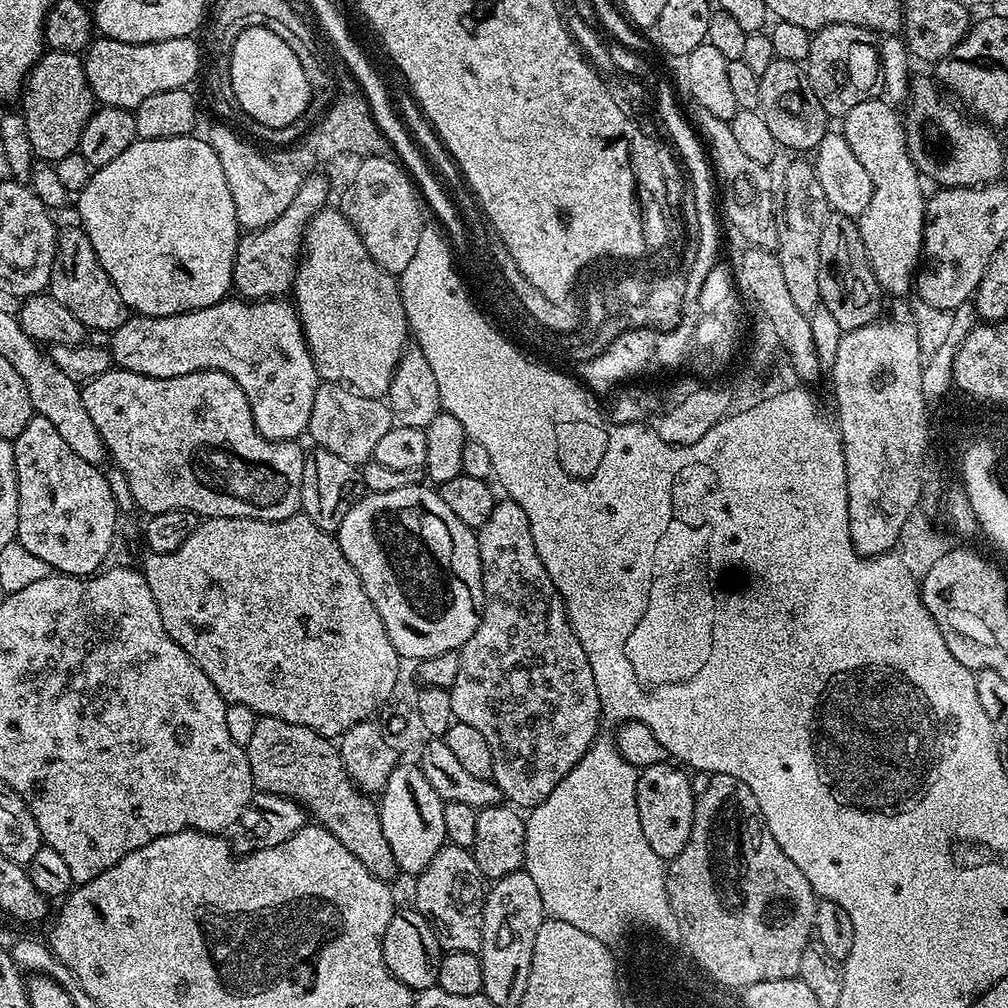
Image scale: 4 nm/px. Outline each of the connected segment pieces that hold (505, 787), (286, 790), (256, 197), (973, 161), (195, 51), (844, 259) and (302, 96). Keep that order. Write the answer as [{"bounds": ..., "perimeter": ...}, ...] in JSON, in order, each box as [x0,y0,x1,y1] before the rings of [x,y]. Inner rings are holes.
[{"bounds":[450,498,602,810],"perimeter":[[[504,498],[501,499],[486,518],[484,525],[476,532],[478,542],[478,554],[482,562],[482,586],[484,587],[484,609],[478,622],[478,630],[470,634],[466,643],[458,649],[460,661],[458,662],[458,678],[454,678],[450,691],[450,706],[454,706],[456,720],[466,722],[466,726],[474,726],[486,737],[490,745],[490,754],[494,754],[494,774],[501,797],[509,805],[520,810],[531,810],[537,804],[541,804],[552,793],[554,786],[574,770],[574,766],[584,755],[589,746],[598,739],[596,732],[602,725],[602,709],[598,698],[598,686],[594,686],[594,670],[590,670],[590,662],[586,658],[586,650],[582,650],[582,642],[574,634],[571,622],[568,621],[568,611],[564,605],[564,599],[558,594],[550,574],[546,574],[546,566],[542,566],[542,558],[538,558],[538,550],[534,546],[534,534],[530,534],[530,518],[526,518],[526,510],[518,506],[518,502]]]},{"bounds":[246,716,398,882],"perimeter":[[[262,716],[257,719],[254,734],[250,737],[246,751],[252,782],[259,791],[285,796],[288,800],[297,800],[303,804],[305,813],[315,823],[330,830],[330,834],[334,834],[334,838],[338,838],[338,842],[342,842],[342,846],[346,846],[346,850],[350,850],[350,854],[354,854],[358,862],[366,866],[366,870],[370,870],[381,880],[388,882],[391,881],[392,875],[397,875],[398,869],[394,862],[394,854],[390,850],[390,842],[386,842],[386,834],[382,834],[377,801],[369,798],[352,783],[340,757],[339,747],[329,737],[319,736],[306,726],[282,722],[273,716]]]},{"bounds":[206,123,301,230],"perimeter":[[[216,123],[218,124],[206,133],[206,139],[214,150],[214,154],[218,154],[222,174],[226,174],[226,186],[230,186],[230,198],[234,198],[234,210],[241,229],[255,230],[270,226],[270,222],[274,222],[274,218],[278,218],[278,214],[283,214],[286,206],[290,206],[290,202],[294,202],[294,194],[298,194],[300,189],[301,173],[294,170],[282,170],[278,166],[274,166],[274,162],[270,162],[263,151],[260,153],[258,149],[251,148],[234,129],[227,128],[229,126],[227,123]]]},{"bounds":[903,75,1004,188],"perimeter":[[[931,75],[920,76],[911,81],[910,84],[910,99],[907,101],[906,109],[908,108],[908,116],[903,117],[904,121],[904,137],[908,139],[908,153],[910,158],[914,162],[914,166],[920,172],[921,177],[930,179],[936,183],[936,186],[940,188],[979,188],[982,184],[990,184],[1001,179],[1000,176],[1004,172],[1004,148],[1000,145],[1000,140],[995,131],[989,125],[981,122],[979,119],[973,118],[965,109],[962,107],[959,100],[955,96],[949,94],[947,91],[942,90],[941,85],[937,83]]]},{"bounds":[83,36,202,110],"perimeter":[[[192,36],[182,38],[170,38],[162,42],[150,42],[149,44],[131,44],[130,42],[118,42],[107,38],[93,39],[87,52],[83,53],[84,69],[90,82],[92,95],[101,105],[110,108],[131,108],[135,110],[138,102],[150,98],[150,94],[162,94],[162,90],[174,90],[175,88],[188,88],[191,80],[202,72],[202,48],[195,44]]]},{"bounds":[818,212,882,333],"perimeter":[[[832,212],[826,218],[826,226],[822,226],[822,238],[818,242],[818,290],[821,305],[830,310],[830,318],[838,322],[841,333],[875,324],[881,319],[882,289],[866,258],[860,225],[853,217],[844,216],[841,212]]]},{"bounds":[230,26,313,128],"perimeter":[[[251,26],[238,34],[234,42],[230,78],[233,92],[244,116],[264,126],[284,128],[297,123],[313,99],[312,88],[302,70],[302,62],[290,50],[283,35],[271,32],[268,26]]]}]

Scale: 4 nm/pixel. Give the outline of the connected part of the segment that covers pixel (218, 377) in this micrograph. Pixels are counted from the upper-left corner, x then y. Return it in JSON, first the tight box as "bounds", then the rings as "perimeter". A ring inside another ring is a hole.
{"bounds":[80,366,306,520],"perimeter":[[[113,366],[108,369],[106,374],[98,374],[98,378],[87,381],[81,387],[80,393],[82,394],[82,402],[86,406],[86,414],[90,414],[90,419],[94,422],[94,426],[98,426],[98,434],[102,438],[107,455],[110,457],[110,460],[113,460],[120,467],[120,472],[124,475],[125,482],[128,483],[128,492],[132,495],[133,502],[144,511],[144,514],[153,516],[154,514],[166,514],[166,510],[186,510],[195,514],[197,518],[233,516],[234,518],[250,518],[251,520],[281,520],[282,518],[290,518],[291,516],[297,515],[298,509],[300,508],[300,495],[302,494],[302,466],[304,465],[304,457],[306,455],[305,449],[300,449],[299,447],[301,445],[295,440],[268,440],[265,438],[256,428],[256,423],[250,410],[250,402],[246,398],[246,394],[242,394],[242,386],[238,386],[238,382],[234,382],[234,378],[230,378],[230,374],[217,372],[215,368],[211,368],[205,372],[191,372],[190,374],[182,374],[174,378],[158,378],[157,376],[143,376],[137,372],[131,372],[125,368]]]}

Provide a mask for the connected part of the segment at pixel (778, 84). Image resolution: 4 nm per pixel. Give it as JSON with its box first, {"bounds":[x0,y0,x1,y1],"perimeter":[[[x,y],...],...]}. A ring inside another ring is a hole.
{"bounds":[759,59,830,154],"perimeter":[[[769,59],[769,64],[762,68],[760,72],[760,106],[759,114],[766,118],[766,127],[770,129],[770,134],[774,134],[777,145],[781,149],[793,148],[793,153],[808,154],[815,150],[822,142],[822,138],[830,131],[830,117],[828,111],[818,102],[818,94],[808,81],[808,73],[800,64],[795,64],[789,60]]]}

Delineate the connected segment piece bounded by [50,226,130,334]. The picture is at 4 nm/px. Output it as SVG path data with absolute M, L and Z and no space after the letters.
M61 227L56 233L56 253L54 254L54 266L52 267L52 282L50 295L70 314L78 317L85 329L111 334L119 330L128 320L130 310L126 302L122 302L122 294L118 294L118 286L110 282L102 262L98 262L98 254L90 242L90 238L84 232L83 227Z

